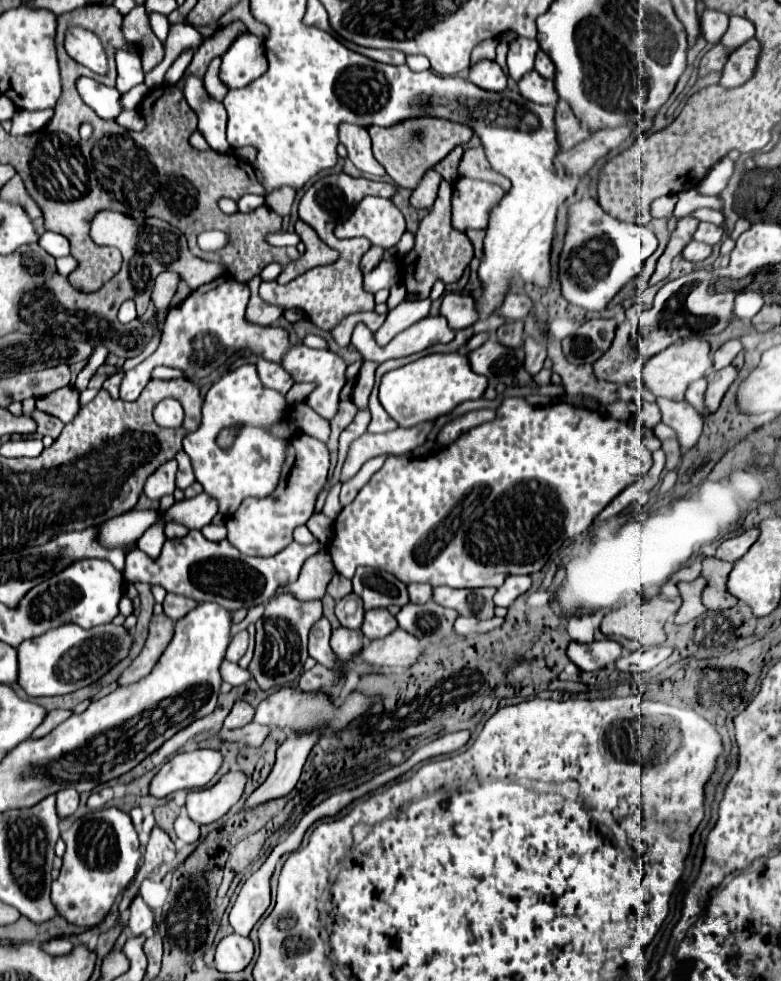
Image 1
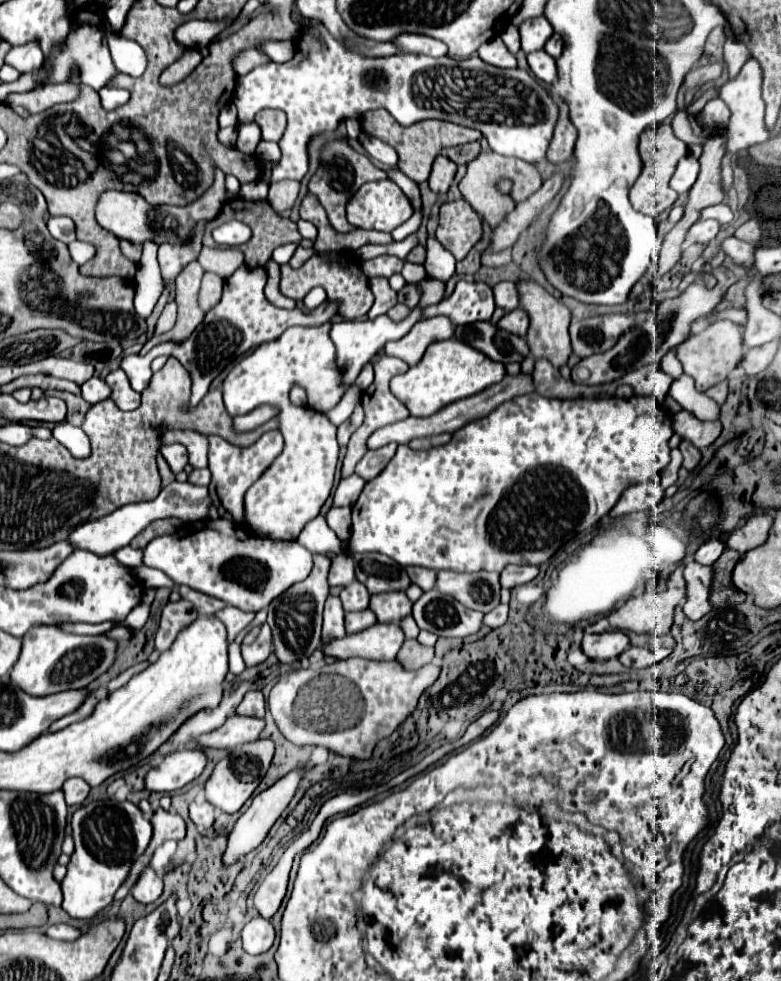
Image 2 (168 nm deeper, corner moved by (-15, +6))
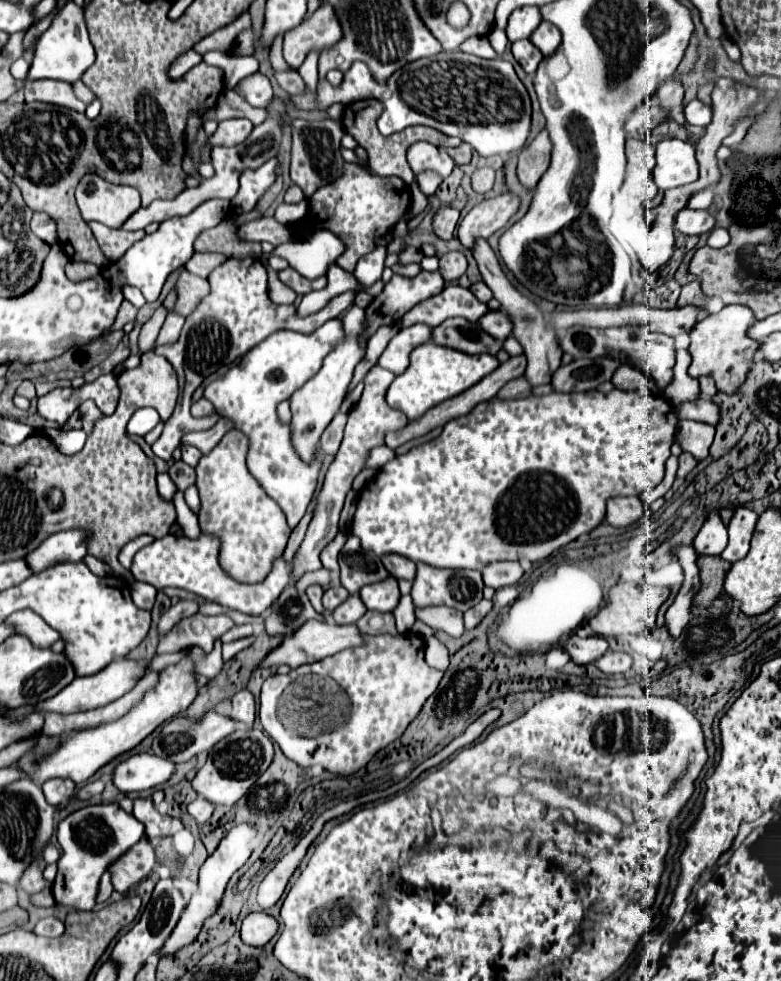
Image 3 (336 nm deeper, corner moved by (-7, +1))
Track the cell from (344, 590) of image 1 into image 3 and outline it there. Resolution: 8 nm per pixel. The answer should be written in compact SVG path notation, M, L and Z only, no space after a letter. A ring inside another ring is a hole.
M323 567L323 569L319 569L319 571L305 573L305 575L299 579L297 587L299 587L299 591L305 591L309 585L321 585L321 587L327 587L329 583L331 583L331 571Z

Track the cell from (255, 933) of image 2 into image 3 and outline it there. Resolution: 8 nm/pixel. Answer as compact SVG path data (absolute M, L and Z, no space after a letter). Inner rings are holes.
M249 913L241 923L241 939L245 945L263 947L277 931L277 921L267 913Z

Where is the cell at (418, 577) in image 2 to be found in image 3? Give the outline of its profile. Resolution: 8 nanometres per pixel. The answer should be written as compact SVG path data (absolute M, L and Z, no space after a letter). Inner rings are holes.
M385 555L383 565L391 573L391 577L395 577L395 579L407 579L407 581L415 579L417 567L409 559L403 559L403 557L397 557L397 555Z

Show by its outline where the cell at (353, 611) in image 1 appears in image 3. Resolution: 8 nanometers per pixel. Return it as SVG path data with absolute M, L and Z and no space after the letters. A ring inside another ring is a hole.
M329 587L323 595L323 607L333 613L341 603L345 603L349 597L349 593L343 589L343 587Z

